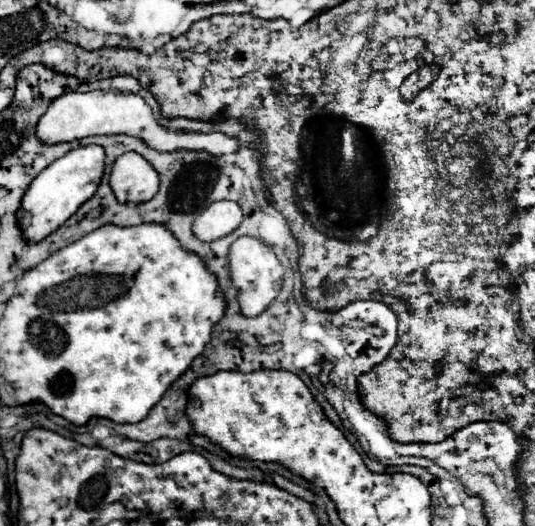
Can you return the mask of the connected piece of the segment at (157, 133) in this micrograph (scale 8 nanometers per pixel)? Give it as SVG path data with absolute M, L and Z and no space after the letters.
M65 93L59 99L55 99L47 113L37 123L37 137L45 145L57 145L67 141L77 141L89 135L119 135L127 133L131 137L139 137L141 141L147 141L151 149L159 149L161 153L171 153L175 149L203 149L211 155L223 155L223 153L235 153L237 141L233 137L227 137L223 133L179 133L163 129L151 113L151 107L135 93L121 95L121 93Z

